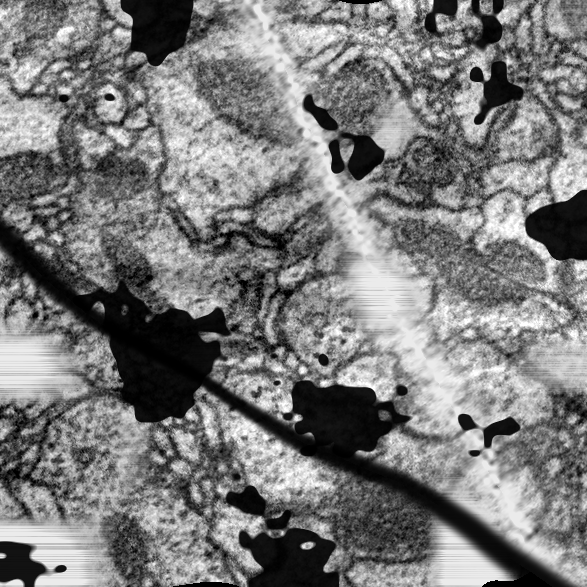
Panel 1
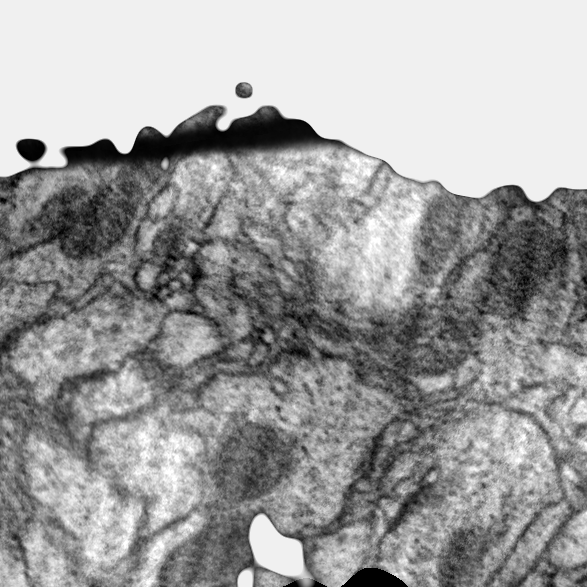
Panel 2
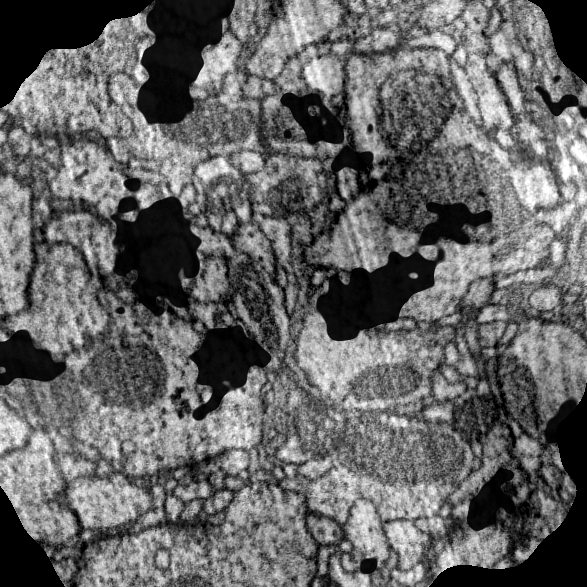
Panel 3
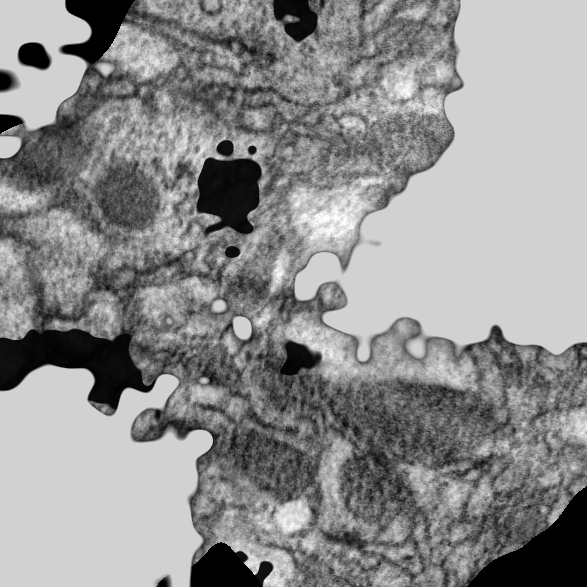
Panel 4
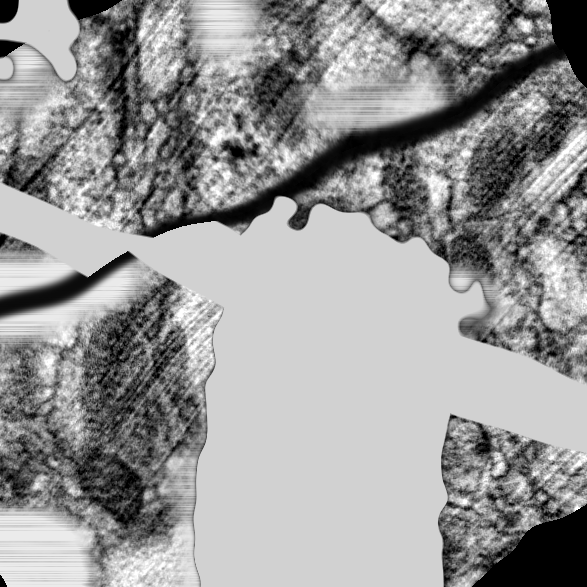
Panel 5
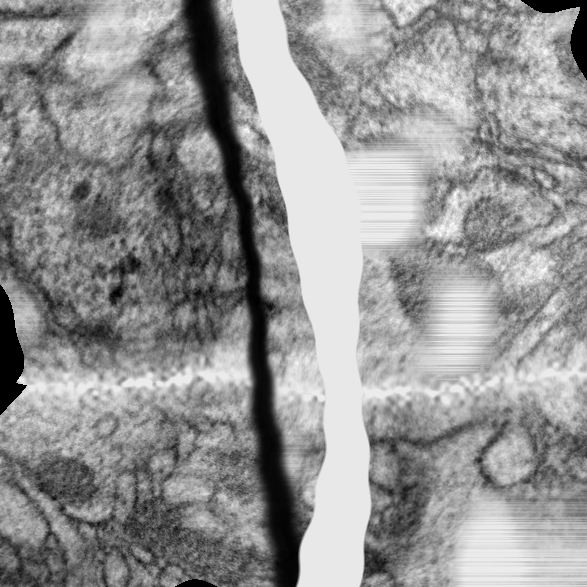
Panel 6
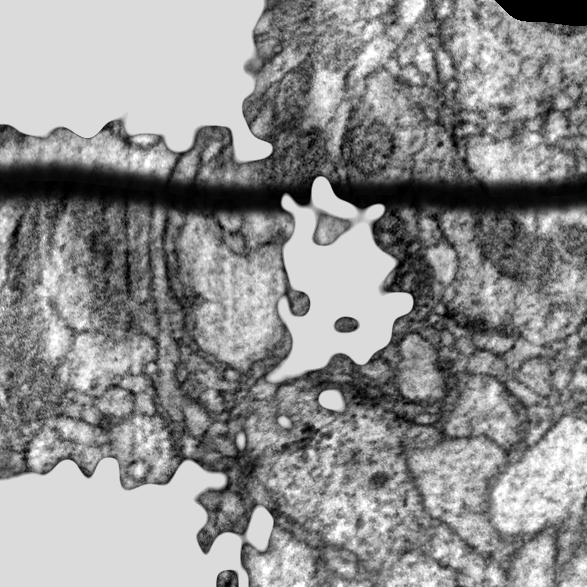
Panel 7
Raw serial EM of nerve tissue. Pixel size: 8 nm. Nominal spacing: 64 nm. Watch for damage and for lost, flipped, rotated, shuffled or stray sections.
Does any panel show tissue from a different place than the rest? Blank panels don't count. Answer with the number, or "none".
none

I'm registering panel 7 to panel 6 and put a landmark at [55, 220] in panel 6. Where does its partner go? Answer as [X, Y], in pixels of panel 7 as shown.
[351, 500]

